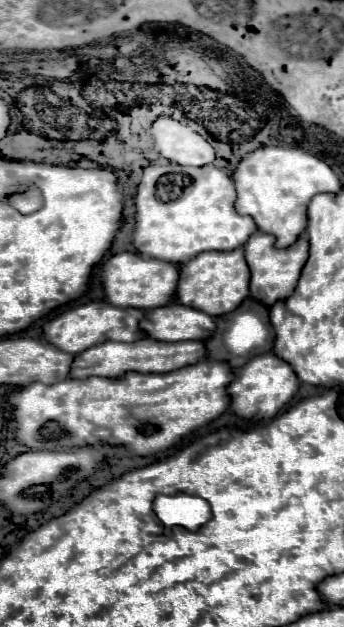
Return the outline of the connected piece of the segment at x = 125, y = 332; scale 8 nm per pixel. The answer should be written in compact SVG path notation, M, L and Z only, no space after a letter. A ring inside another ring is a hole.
M91 301L85 305L69 307L55 319L43 325L43 335L49 343L57 345L65 353L83 353L85 349L99 345L103 341L137 341L145 337L145 331L139 327L139 321L145 317L141 309L121 309L107 301Z

